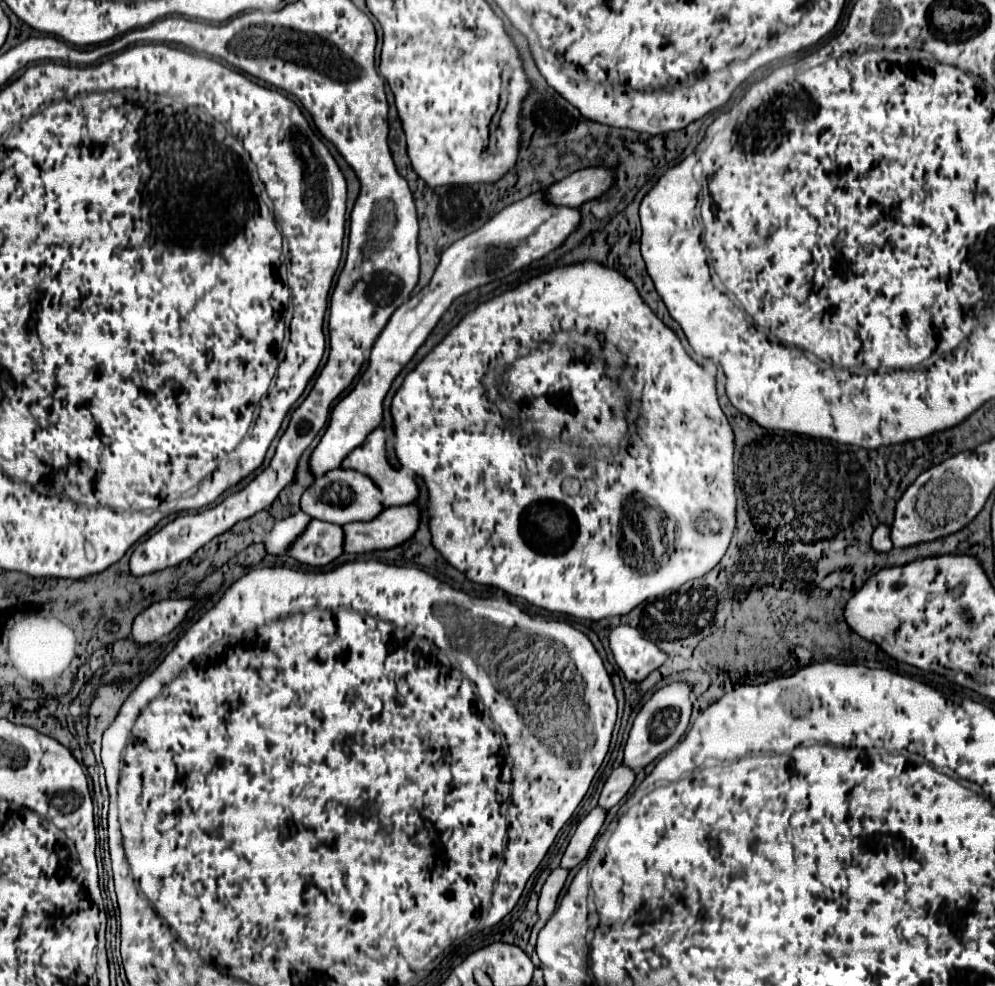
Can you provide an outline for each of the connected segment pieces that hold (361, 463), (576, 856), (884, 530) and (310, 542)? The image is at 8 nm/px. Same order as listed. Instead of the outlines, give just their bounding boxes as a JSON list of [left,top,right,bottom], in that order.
[[343,426,419,508],[561,806,607,868],[871,524,893,552],[289,520,343,566]]

